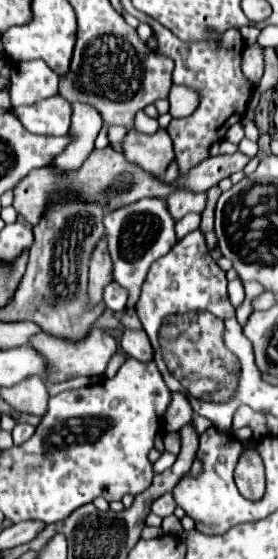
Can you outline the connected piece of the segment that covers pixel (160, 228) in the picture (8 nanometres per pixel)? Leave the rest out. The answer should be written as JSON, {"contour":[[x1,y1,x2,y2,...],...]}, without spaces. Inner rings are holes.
{"contour":[[142,198,130,206,122,206,114,212,108,212,104,216,104,226,108,236,108,248,114,260,114,280,118,280,120,286,130,292,126,308,134,308,140,298,140,286,146,280,150,264,164,256,176,244,174,220,170,220,164,200]]}

